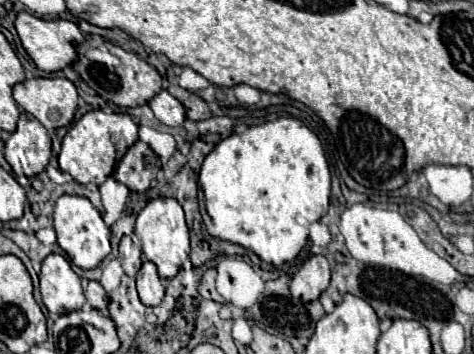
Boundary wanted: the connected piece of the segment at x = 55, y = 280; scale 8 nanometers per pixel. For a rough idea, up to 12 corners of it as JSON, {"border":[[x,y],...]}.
{"border":[[54,253],[42,263],[46,309],[66,315],[86,303],[70,261]]}

